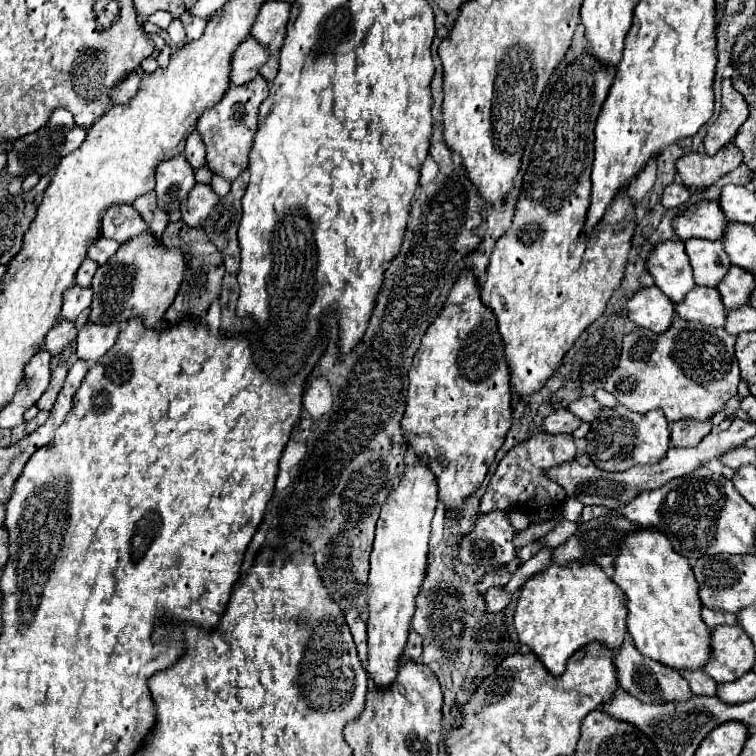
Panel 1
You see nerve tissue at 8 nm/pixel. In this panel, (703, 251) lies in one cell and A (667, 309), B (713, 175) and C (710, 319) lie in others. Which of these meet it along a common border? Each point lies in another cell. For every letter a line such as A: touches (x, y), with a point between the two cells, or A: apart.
A: apart
B: apart
C: touches (705, 285)

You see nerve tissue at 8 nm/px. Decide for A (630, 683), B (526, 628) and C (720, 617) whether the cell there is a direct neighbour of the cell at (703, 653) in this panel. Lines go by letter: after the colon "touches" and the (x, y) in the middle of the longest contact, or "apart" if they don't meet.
A: touches (650, 657)
B: touches (624, 603)
C: touches (702, 619)

